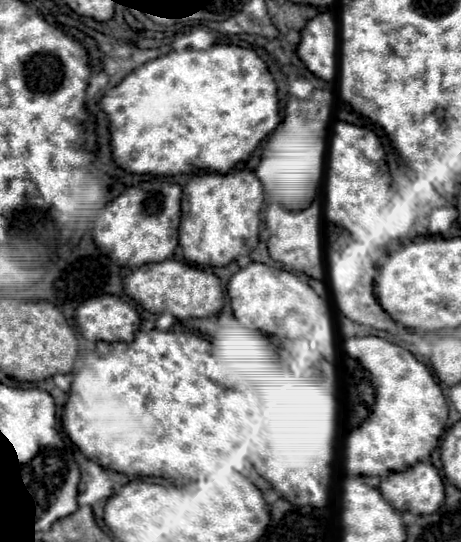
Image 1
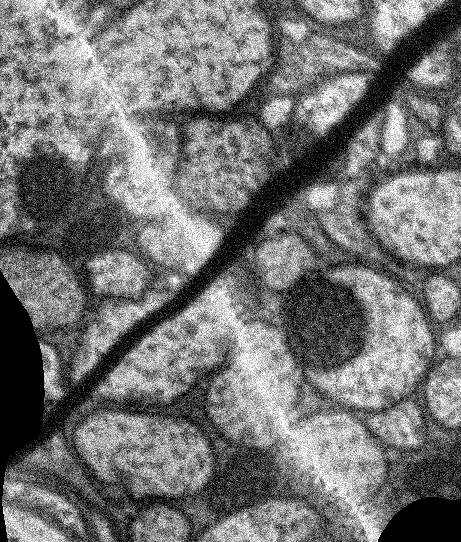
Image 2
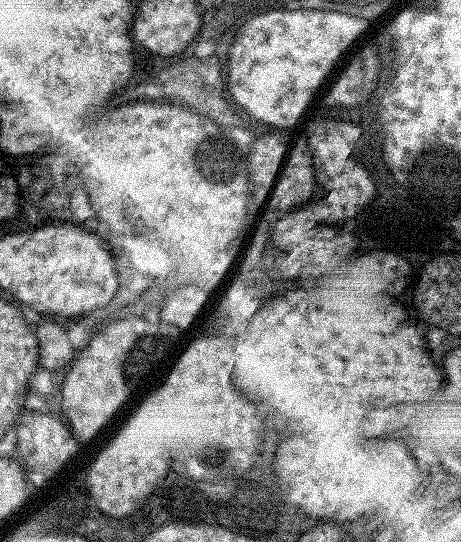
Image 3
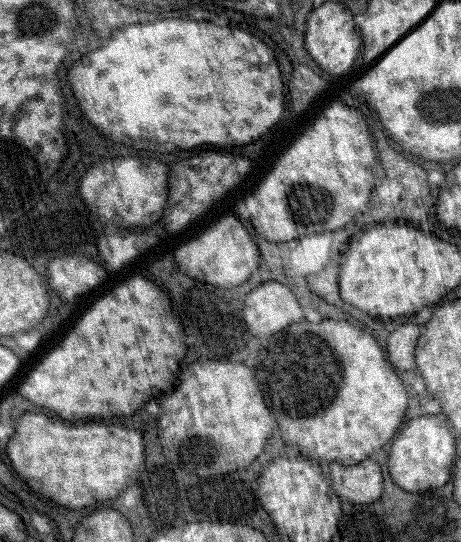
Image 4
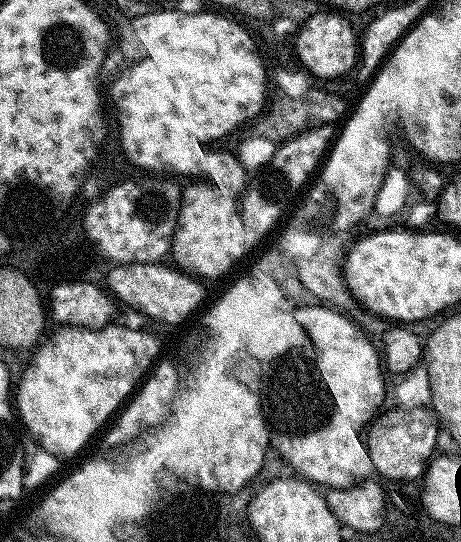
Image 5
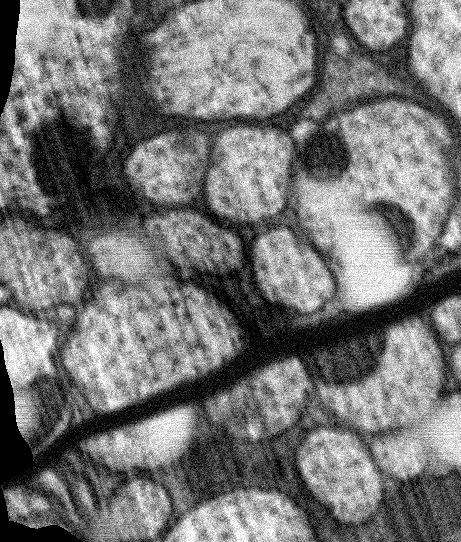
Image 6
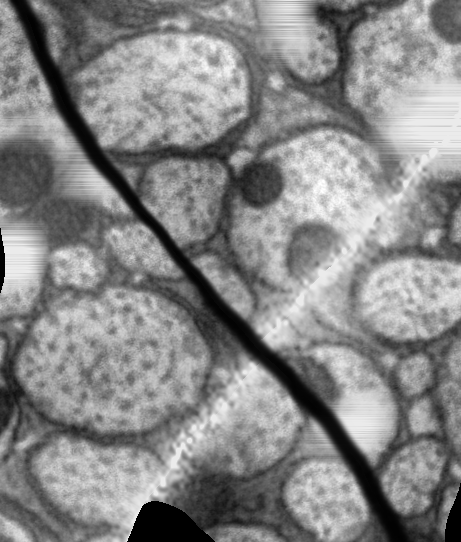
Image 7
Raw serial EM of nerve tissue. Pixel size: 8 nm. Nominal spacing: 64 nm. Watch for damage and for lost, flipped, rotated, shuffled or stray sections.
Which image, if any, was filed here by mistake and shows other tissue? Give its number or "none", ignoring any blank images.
none

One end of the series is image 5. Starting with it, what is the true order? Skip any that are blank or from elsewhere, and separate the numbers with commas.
5, 2, 1, 7, 6, 3, 4

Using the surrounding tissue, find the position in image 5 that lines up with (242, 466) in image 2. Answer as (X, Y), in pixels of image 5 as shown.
(185, 504)

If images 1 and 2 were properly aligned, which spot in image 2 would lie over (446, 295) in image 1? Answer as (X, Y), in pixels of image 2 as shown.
(437, 230)

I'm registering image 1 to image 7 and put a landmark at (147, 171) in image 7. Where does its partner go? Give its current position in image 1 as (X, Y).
(184, 191)

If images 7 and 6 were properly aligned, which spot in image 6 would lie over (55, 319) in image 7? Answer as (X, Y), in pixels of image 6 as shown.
(104, 308)

